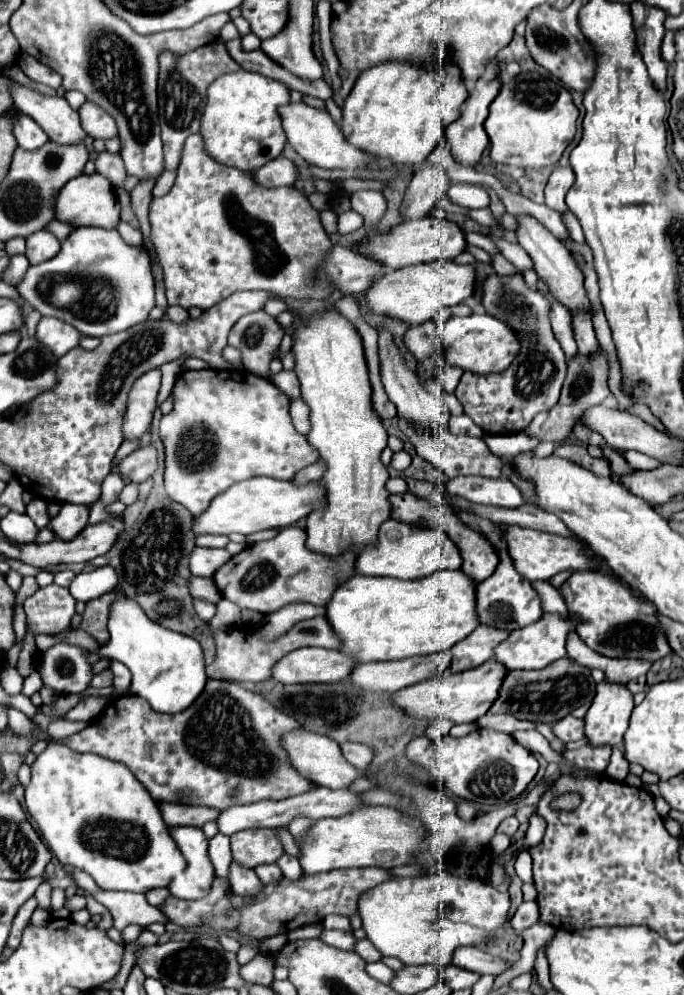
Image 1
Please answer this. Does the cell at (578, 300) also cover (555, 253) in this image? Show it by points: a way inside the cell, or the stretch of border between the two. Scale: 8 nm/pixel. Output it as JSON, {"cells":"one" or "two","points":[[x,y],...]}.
{"cells":"one","points":[[579,295]]}

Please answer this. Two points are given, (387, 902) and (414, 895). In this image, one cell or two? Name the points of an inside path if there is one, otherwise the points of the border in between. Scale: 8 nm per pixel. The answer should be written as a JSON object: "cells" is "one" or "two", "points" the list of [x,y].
{"cells":"one","points":[[401,905]]}

